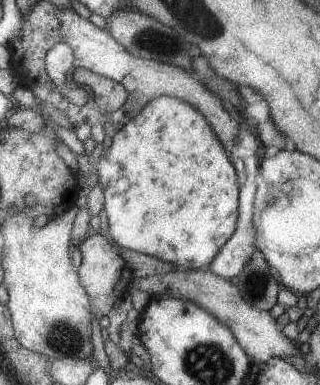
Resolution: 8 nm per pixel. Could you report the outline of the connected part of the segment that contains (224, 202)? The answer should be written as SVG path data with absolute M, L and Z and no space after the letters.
M171 96L157 97L112 138L111 149L101 155L98 179L104 189L109 236L115 244L177 265L179 269L207 267L228 243L240 219L239 185L227 151L211 124L195 107Z

